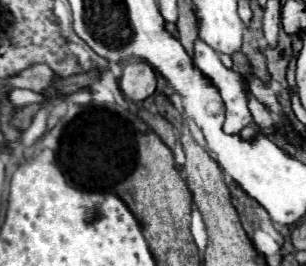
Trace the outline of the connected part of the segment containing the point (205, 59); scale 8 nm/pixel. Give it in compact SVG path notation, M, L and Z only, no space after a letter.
M196 40L194 44L194 62L196 68L206 76L212 86L218 88L224 106L226 106L226 120L224 120L224 132L226 134L240 134L242 128L252 124L252 114L248 110L248 96L244 92L244 78L234 68L226 68L218 52L210 48L208 44L202 44L202 40Z

